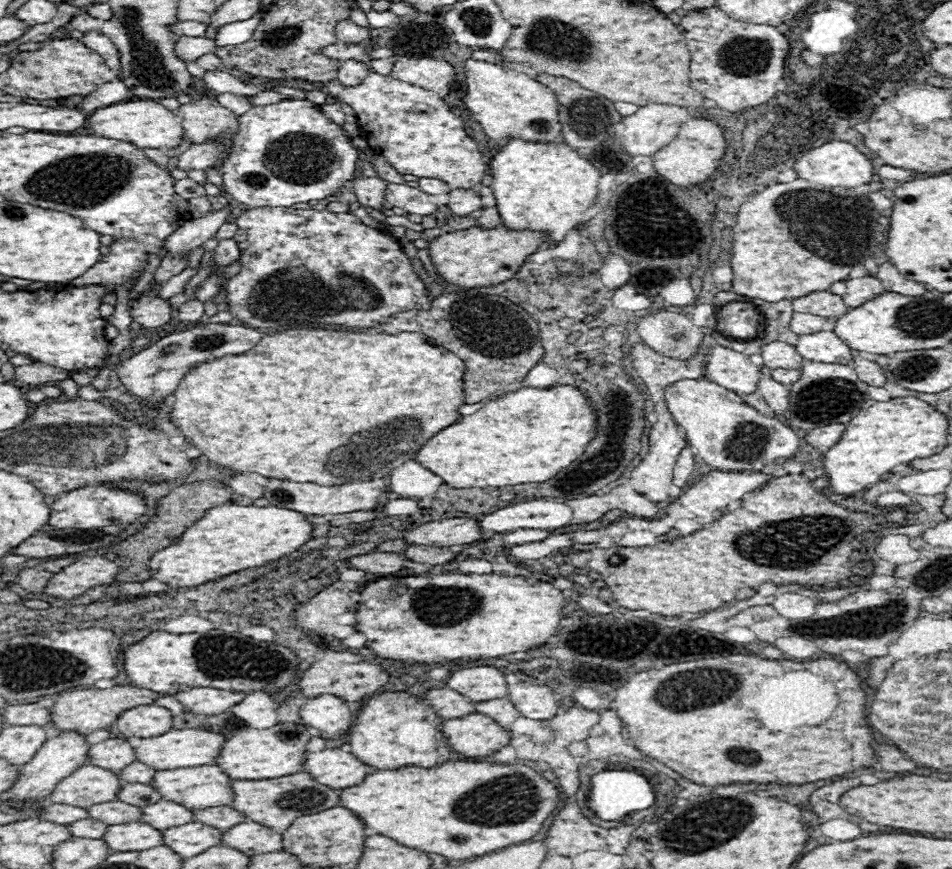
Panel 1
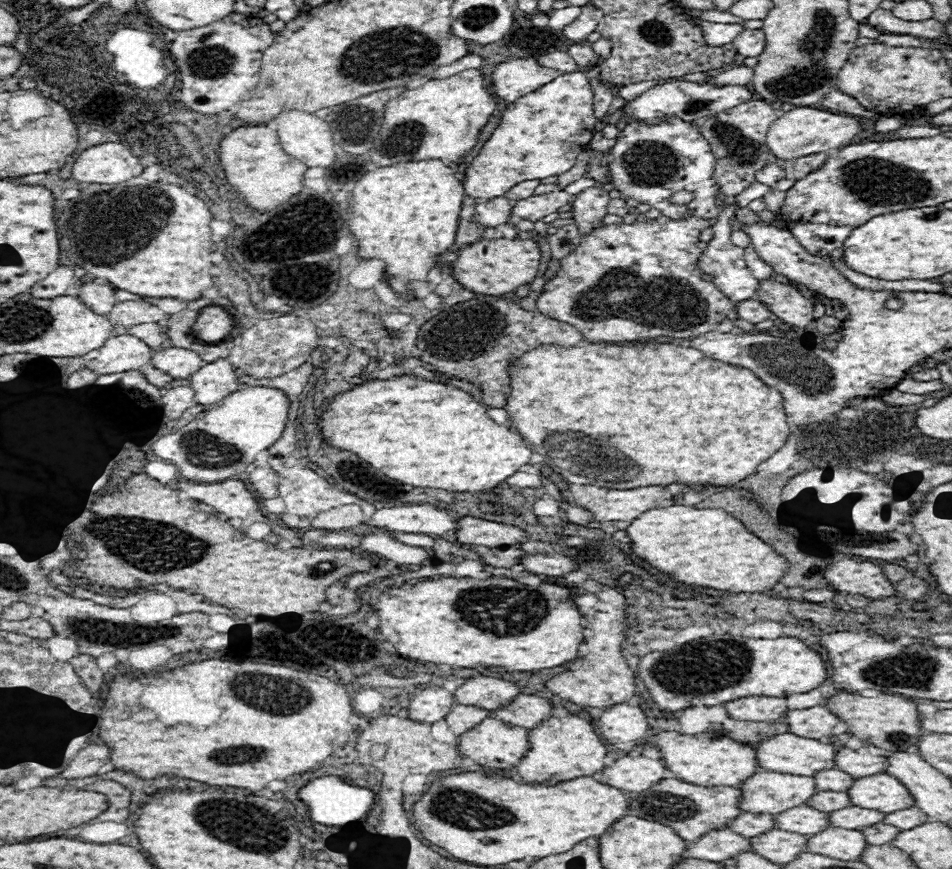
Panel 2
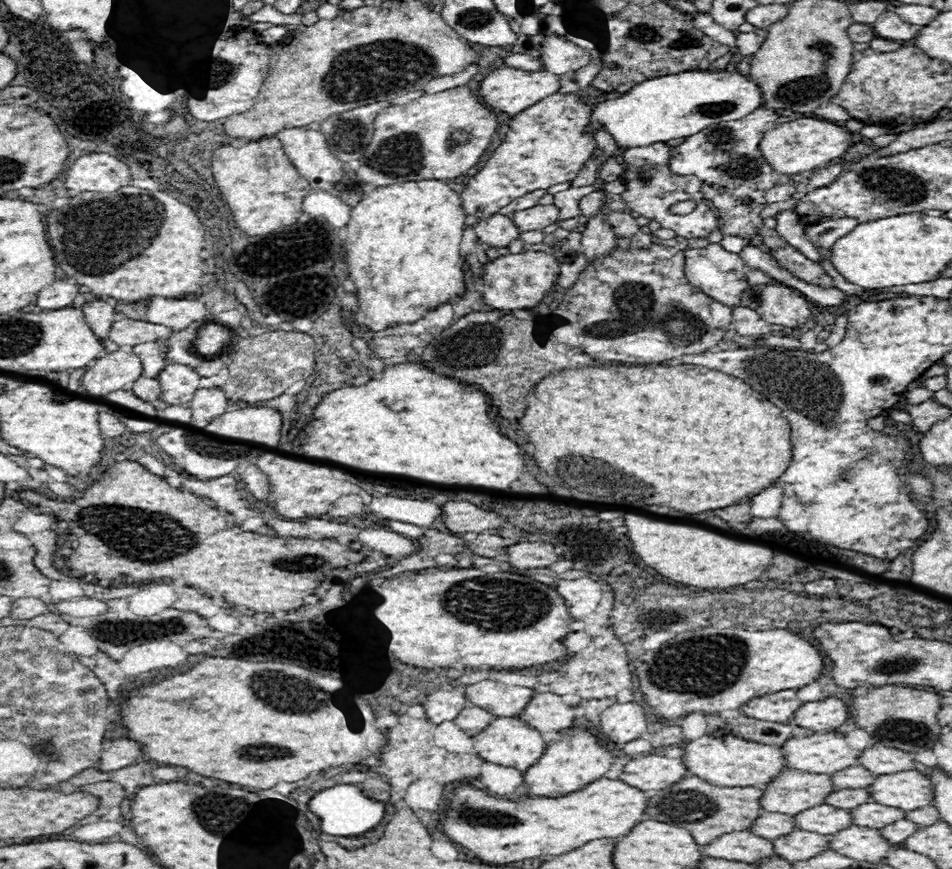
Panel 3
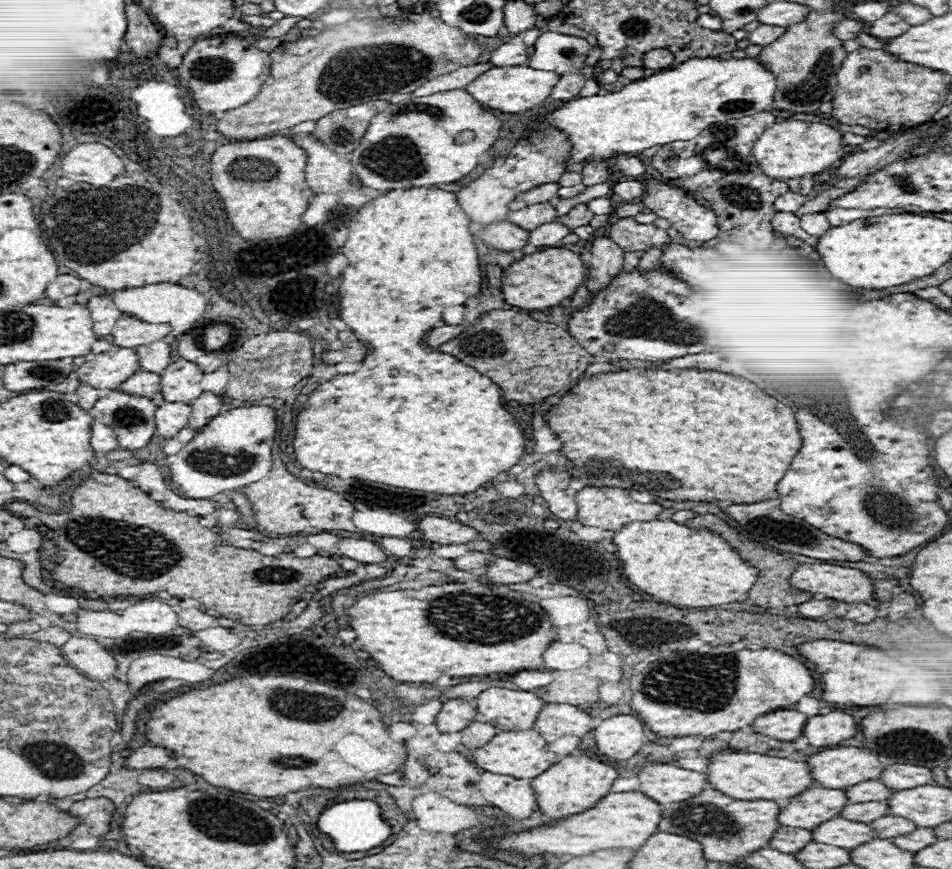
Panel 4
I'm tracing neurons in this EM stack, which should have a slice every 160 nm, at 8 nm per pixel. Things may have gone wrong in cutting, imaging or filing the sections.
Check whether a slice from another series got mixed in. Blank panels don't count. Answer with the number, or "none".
none

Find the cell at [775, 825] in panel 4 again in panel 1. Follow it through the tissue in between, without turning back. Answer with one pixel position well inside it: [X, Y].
[276, 803]

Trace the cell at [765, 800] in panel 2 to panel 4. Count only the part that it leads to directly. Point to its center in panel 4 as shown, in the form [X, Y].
[804, 812]

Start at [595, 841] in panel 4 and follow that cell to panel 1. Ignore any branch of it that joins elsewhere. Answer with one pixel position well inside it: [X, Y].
[465, 810]

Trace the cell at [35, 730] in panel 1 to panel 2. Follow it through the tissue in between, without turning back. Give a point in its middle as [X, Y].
[946, 753]

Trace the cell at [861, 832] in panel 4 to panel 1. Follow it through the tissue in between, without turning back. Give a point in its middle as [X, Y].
[163, 815]

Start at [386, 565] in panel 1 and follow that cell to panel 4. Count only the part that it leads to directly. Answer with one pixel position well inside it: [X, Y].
[505, 571]

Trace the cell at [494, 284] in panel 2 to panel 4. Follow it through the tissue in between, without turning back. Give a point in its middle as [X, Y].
[541, 281]

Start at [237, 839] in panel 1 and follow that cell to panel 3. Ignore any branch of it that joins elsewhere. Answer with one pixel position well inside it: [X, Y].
[744, 847]

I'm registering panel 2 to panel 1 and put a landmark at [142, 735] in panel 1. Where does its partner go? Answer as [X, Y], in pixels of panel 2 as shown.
[809, 735]

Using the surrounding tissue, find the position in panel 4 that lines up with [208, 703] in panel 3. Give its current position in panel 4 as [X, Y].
[207, 710]

